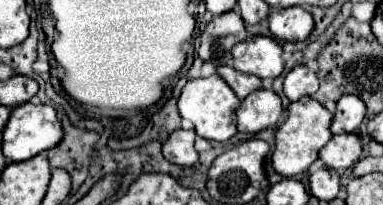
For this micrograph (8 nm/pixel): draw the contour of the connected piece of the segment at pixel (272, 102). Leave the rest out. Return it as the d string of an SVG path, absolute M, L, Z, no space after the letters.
M256 89L252 95L242 99L240 109L236 111L238 117L238 131L242 133L260 133L268 127L274 127L282 115L280 97L274 89Z

